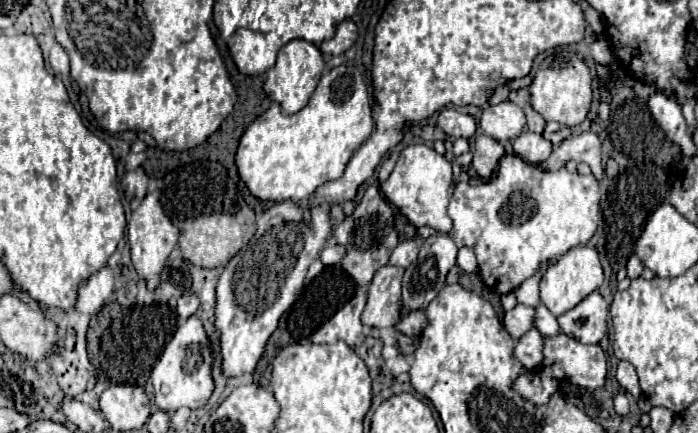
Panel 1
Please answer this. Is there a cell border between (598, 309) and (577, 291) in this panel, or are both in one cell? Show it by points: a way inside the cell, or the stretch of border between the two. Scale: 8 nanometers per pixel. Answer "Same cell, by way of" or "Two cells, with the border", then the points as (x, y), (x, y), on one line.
Two cells, with the border (557, 317), (560, 317), (564, 312), (568, 312), (568, 310), (572, 310), (574, 306), (580, 304), (592, 292), (602, 290)

